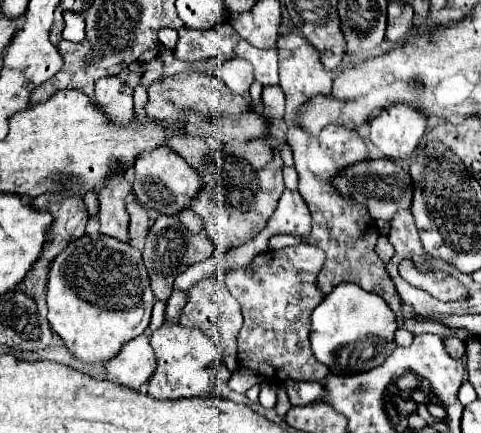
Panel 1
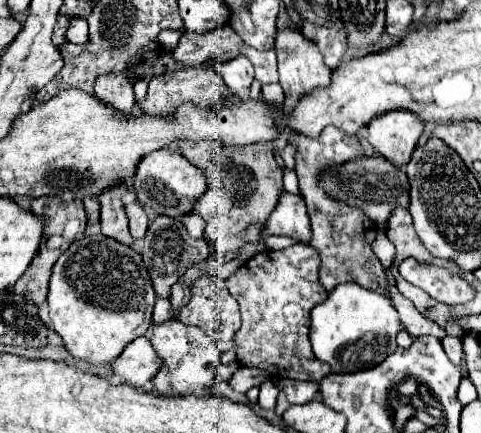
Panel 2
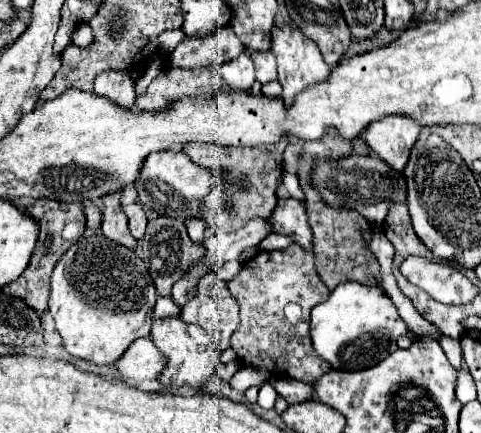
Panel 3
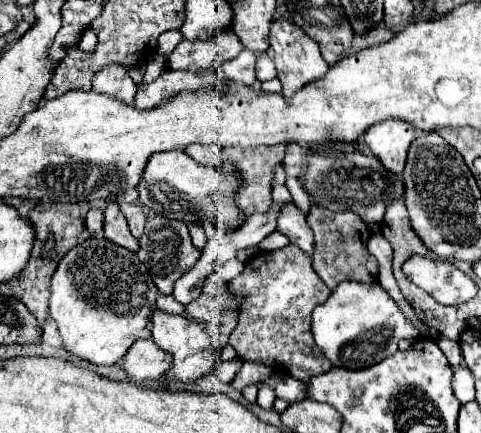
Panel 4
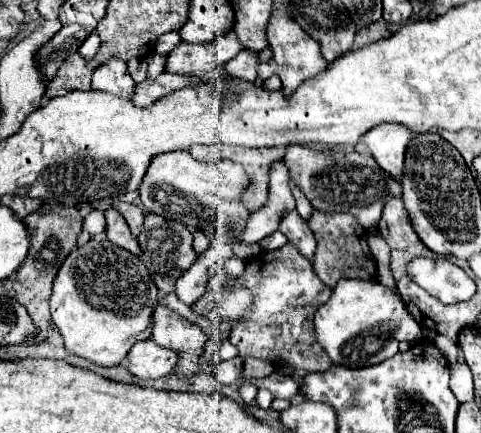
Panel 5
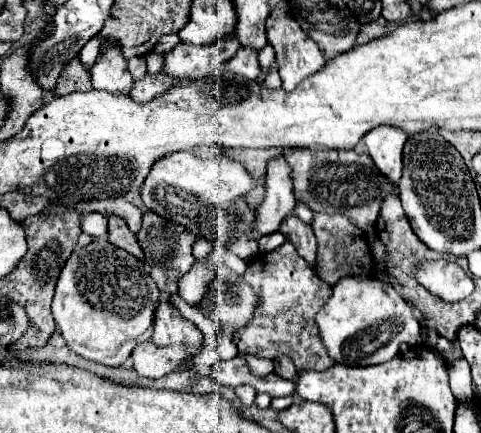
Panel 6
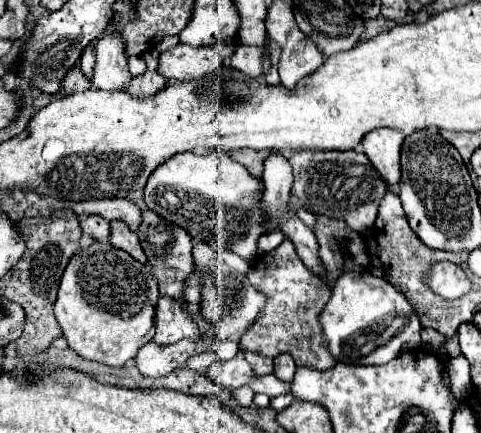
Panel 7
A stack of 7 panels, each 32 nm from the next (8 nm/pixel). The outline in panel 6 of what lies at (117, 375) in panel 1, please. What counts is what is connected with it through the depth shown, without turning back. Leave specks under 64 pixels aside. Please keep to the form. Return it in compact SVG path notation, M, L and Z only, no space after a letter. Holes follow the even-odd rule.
M154 342L140 344L132 354L132 366L144 378L162 378L182 366L190 354L184 344L180 346L156 346Z

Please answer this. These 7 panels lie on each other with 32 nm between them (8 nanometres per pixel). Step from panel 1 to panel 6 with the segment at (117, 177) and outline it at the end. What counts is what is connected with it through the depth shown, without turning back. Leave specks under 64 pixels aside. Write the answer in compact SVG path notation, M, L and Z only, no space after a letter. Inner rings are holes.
M110 216L110 218L108 218L108 240L110 240L114 246L130 252L130 254L136 256L138 260L144 260L144 252L142 252L142 248L138 246L136 234L132 234L132 232L128 230L128 224L126 224L122 218L118 218L118 216Z

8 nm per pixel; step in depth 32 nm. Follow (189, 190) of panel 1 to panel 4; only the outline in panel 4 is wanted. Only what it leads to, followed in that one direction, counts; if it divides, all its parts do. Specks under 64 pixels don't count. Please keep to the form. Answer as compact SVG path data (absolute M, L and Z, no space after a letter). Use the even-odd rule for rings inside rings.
M158 152L150 158L144 176L138 184L140 202L154 214L182 220L186 224L206 224L212 222L210 216L222 214L228 216L228 220L234 224L234 230L238 230L244 222L244 212L236 206L234 196L238 194L238 188L242 184L240 168L236 164L224 162L220 166L204 166L194 162L186 152ZM220 194L222 198L214 202L210 196Z

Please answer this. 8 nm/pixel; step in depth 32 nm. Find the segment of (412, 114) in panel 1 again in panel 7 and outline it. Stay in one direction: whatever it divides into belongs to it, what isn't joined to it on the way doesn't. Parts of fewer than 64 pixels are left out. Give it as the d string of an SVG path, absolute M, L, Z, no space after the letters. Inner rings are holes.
M376 128L368 132L362 140L364 154L378 170L380 178L388 186L396 186L400 182L400 146L404 142L404 134L392 128Z

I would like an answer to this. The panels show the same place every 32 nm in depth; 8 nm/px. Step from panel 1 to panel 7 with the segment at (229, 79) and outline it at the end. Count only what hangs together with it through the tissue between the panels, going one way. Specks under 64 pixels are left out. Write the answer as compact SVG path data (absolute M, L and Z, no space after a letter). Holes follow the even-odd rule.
M238 44L236 52L232 54L230 66L256 78L262 74L262 64L264 64L264 50L266 48L252 48L248 44Z

